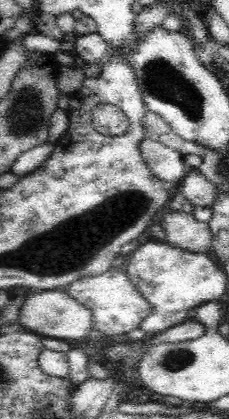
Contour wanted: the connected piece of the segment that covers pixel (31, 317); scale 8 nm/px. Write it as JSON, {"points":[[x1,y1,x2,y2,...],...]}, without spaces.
{"points":[[64,289,42,290,29,294,21,308,18,322,22,324,22,329,63,340,73,339,83,343,94,335,92,311,76,302]]}

